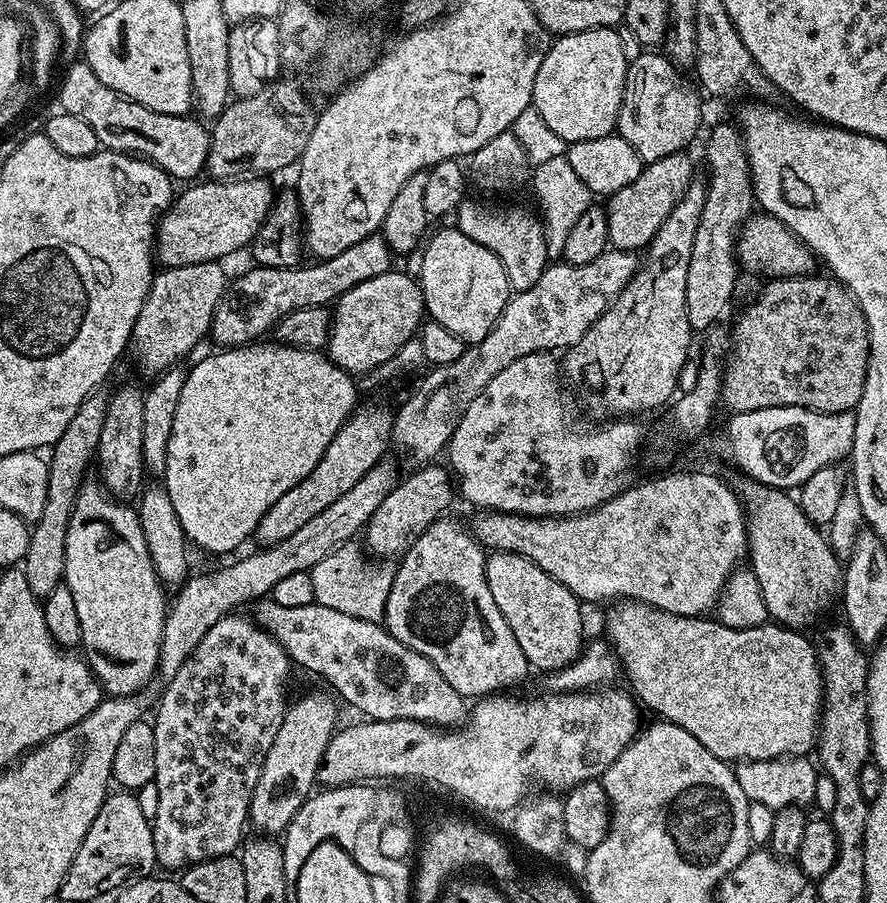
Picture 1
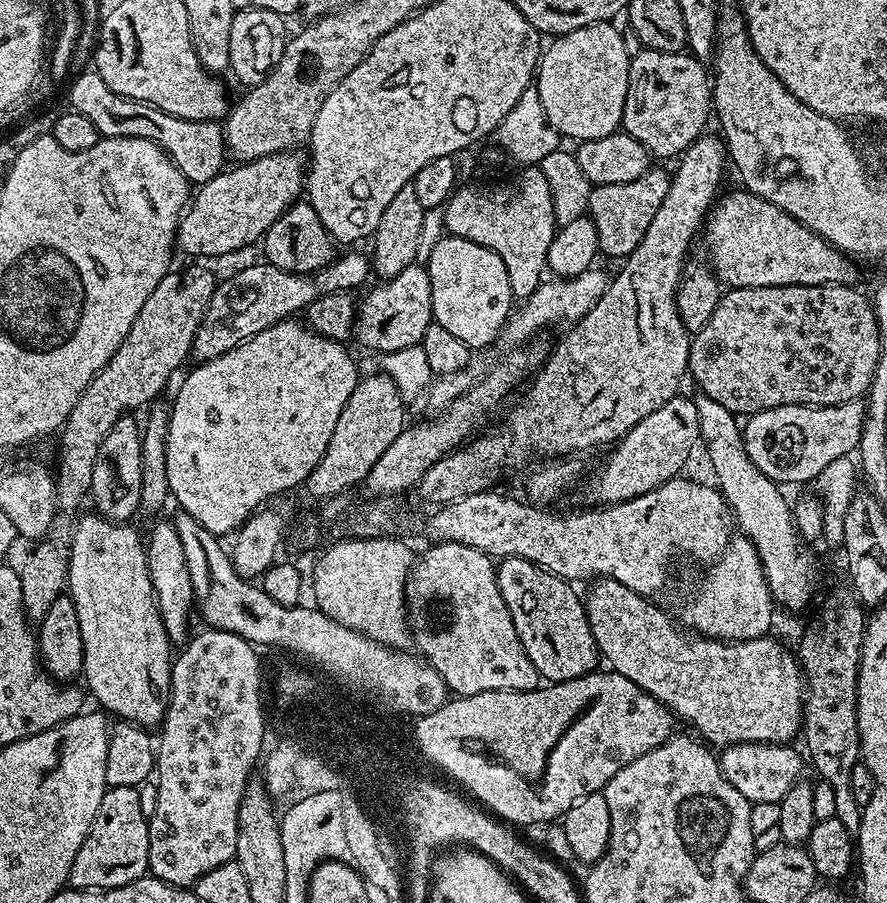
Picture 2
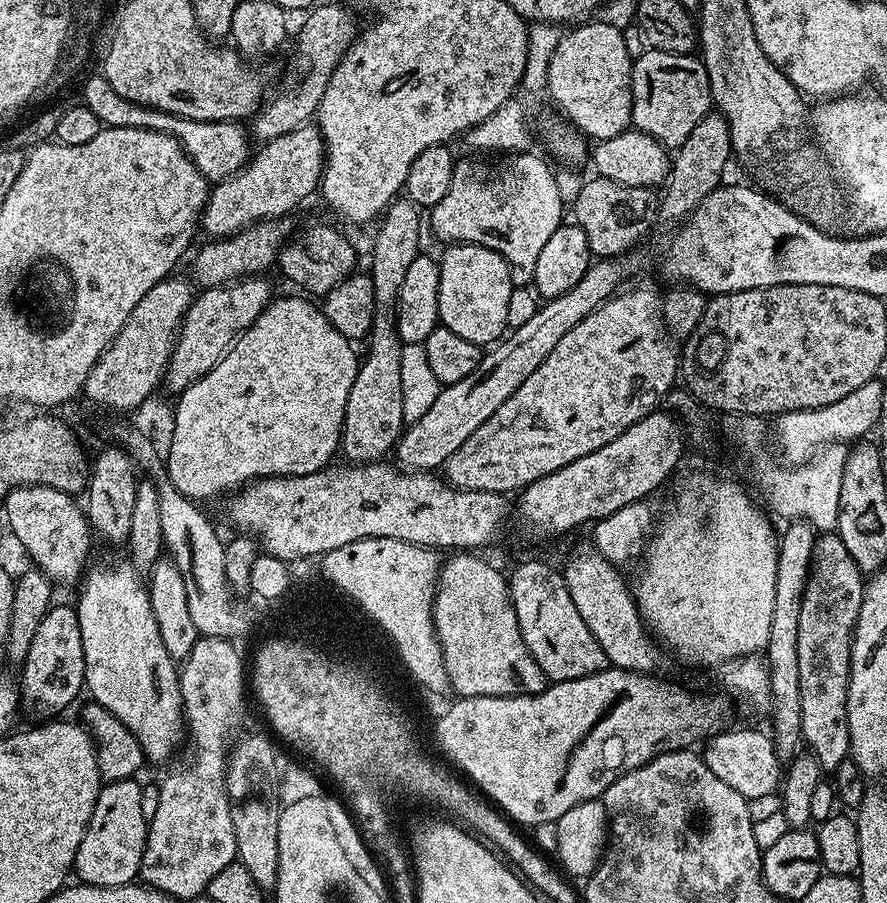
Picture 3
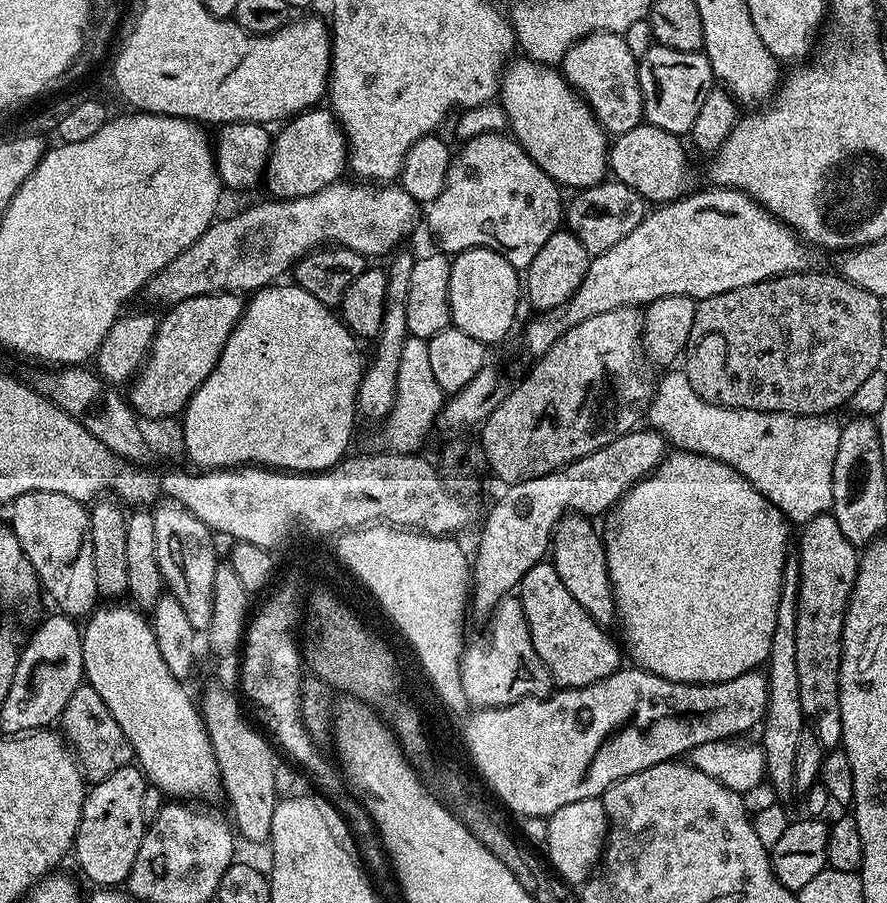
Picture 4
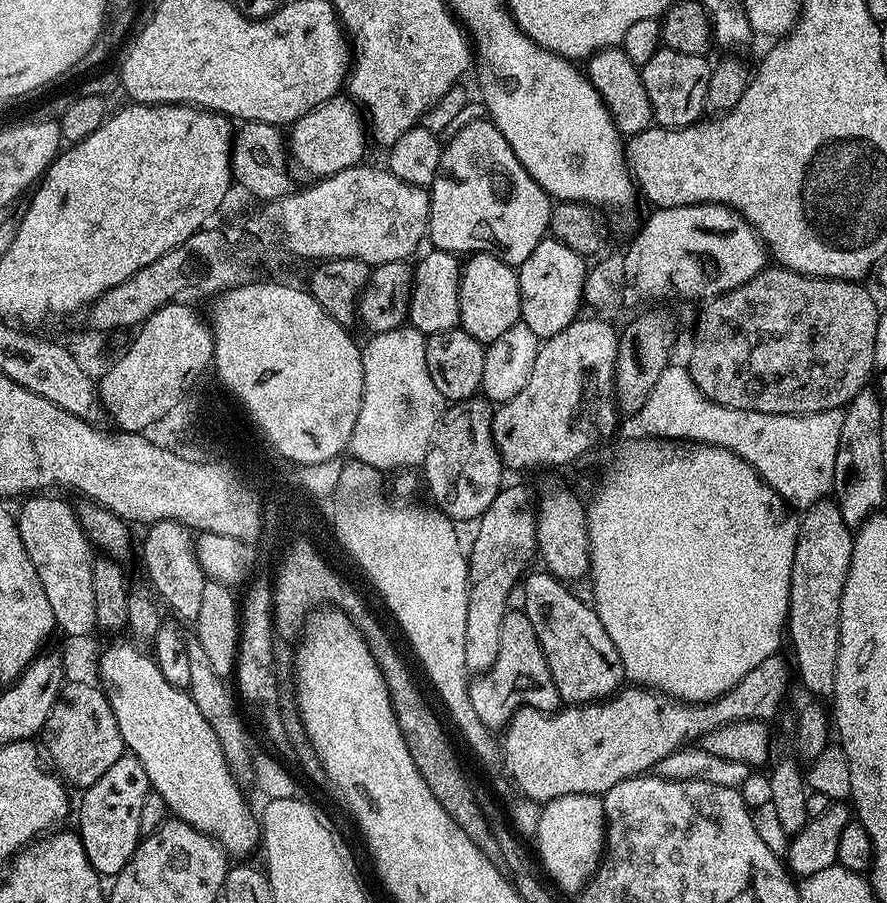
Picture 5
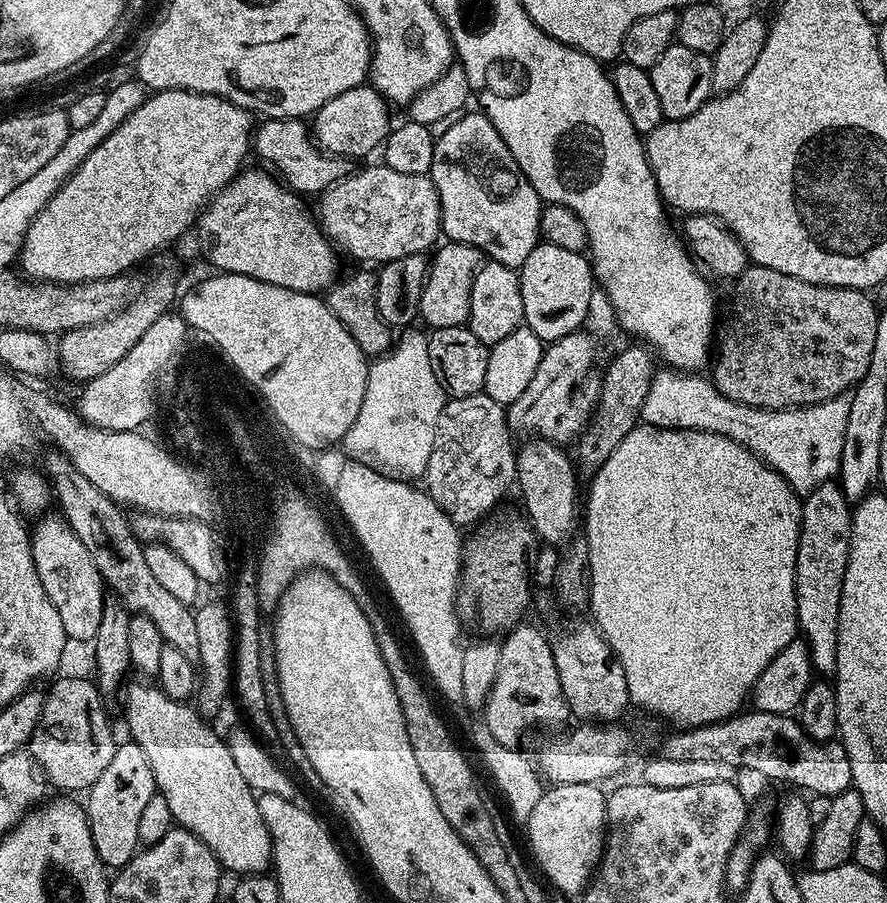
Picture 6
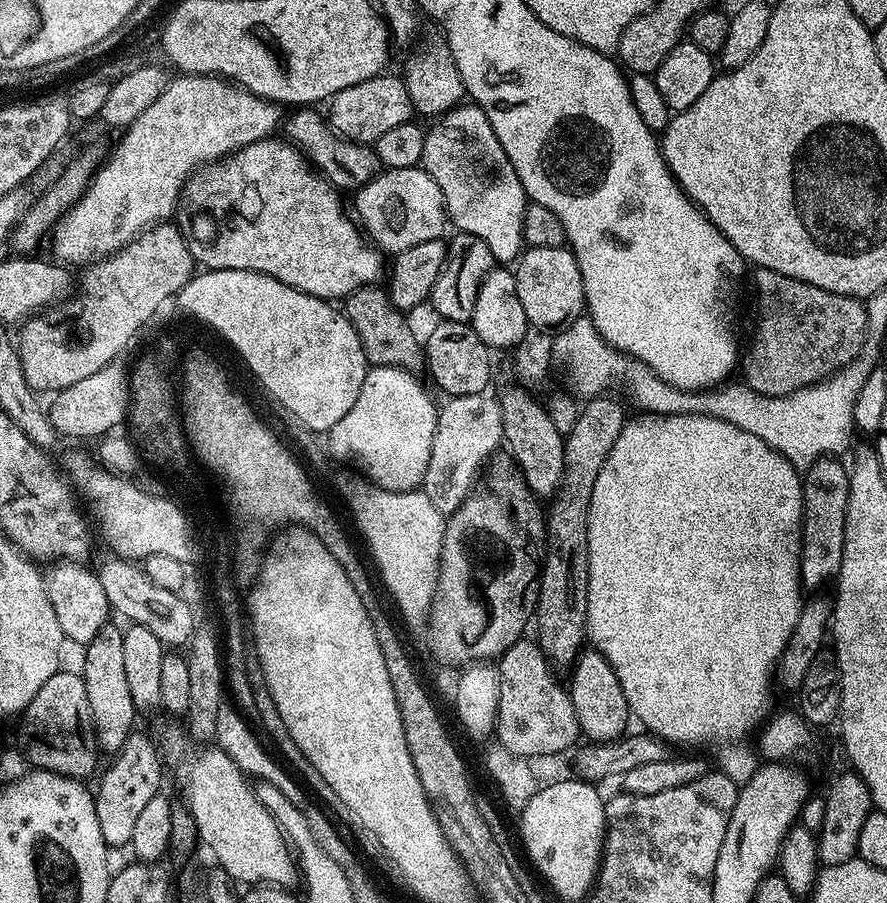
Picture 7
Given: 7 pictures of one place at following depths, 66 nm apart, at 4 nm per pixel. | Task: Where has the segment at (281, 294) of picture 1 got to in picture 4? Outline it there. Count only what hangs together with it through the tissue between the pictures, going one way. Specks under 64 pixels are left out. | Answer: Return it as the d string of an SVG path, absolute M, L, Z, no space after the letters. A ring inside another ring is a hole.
M216 293L214 295L198 295L194 298L188 298L180 300L179 303L171 305L165 312L164 316L161 315L159 322L157 323L157 330L155 338L152 339L152 345L149 348L149 357L145 360L144 364L141 365L141 369L138 375L131 381L128 393L129 403L133 409L139 413L141 417L145 418L158 418L158 417L175 417L179 415L185 405L188 404L189 398L196 392L198 386L205 381L205 379L214 370L214 366L217 365L218 358L221 356L222 350L225 348L226 342L229 340L229 336L232 333L233 326L240 320L240 316L244 312L245 301L237 293Z

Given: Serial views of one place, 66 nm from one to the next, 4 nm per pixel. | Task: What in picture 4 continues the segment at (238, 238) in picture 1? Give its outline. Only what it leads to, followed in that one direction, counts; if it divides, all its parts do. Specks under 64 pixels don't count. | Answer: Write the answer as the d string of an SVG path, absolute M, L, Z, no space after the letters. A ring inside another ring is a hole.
M327 107L309 108L308 111L291 117L281 128L284 129L278 134L276 132L271 141L266 169L266 184L268 182L268 188L272 191L273 197L292 200L295 196L314 194L326 186L337 183L343 177L340 175L346 172L348 165L348 142L344 139L344 131L340 129L340 124Z

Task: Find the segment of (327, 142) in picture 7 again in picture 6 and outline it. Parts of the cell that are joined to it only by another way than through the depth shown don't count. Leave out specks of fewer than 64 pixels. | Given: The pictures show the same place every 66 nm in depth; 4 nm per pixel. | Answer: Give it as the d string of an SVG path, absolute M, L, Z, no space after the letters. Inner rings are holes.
M265 119L253 133L252 150L273 164L285 185L298 194L319 194L336 181L352 174L354 166L349 159L321 151L312 141L309 125L302 119Z

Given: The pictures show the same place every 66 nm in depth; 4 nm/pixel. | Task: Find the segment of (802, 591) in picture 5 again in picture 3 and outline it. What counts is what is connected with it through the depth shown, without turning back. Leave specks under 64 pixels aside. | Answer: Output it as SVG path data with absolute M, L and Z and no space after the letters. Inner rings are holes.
M825 532L817 535L816 545L812 554L812 567L808 569L808 581L806 590L802 598L802 611L798 613L798 686L800 687L800 697L802 698L802 726L800 734L807 751L820 763L821 769L825 773L835 773L836 768L842 766L844 760L850 756L850 726L846 722L846 698L848 697L848 687L850 686L850 658L852 657L852 638L856 631L858 622L858 610L862 610L862 598L864 597L864 585L866 583L865 573L861 572L858 562L850 558L850 550L846 550L846 542L835 532Z

